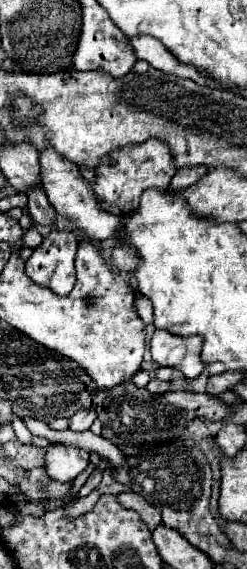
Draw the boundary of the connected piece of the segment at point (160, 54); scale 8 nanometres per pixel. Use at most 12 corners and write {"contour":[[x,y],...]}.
{"contour":[[132,38],[138,58],[152,68],[202,86],[220,88],[214,80],[198,74],[192,66],[180,64],[162,42]]}

